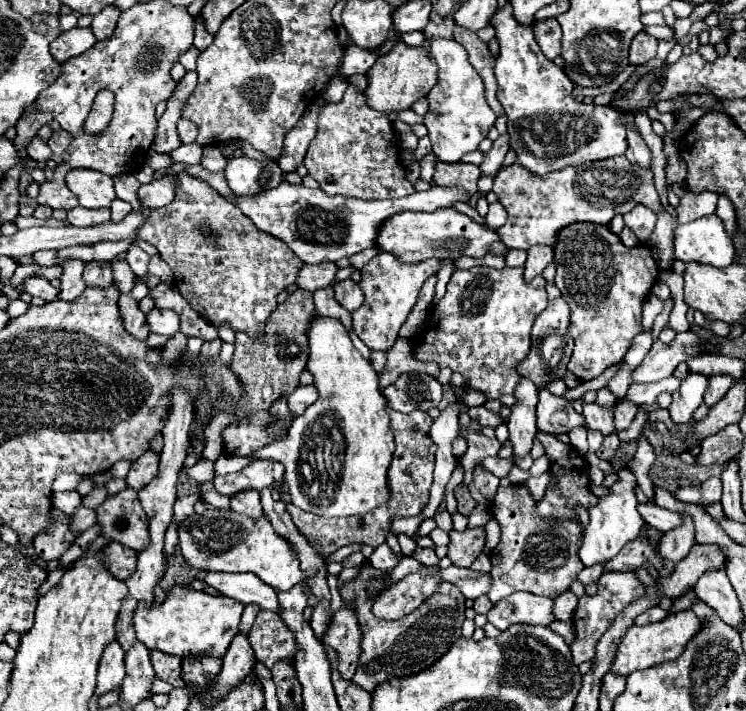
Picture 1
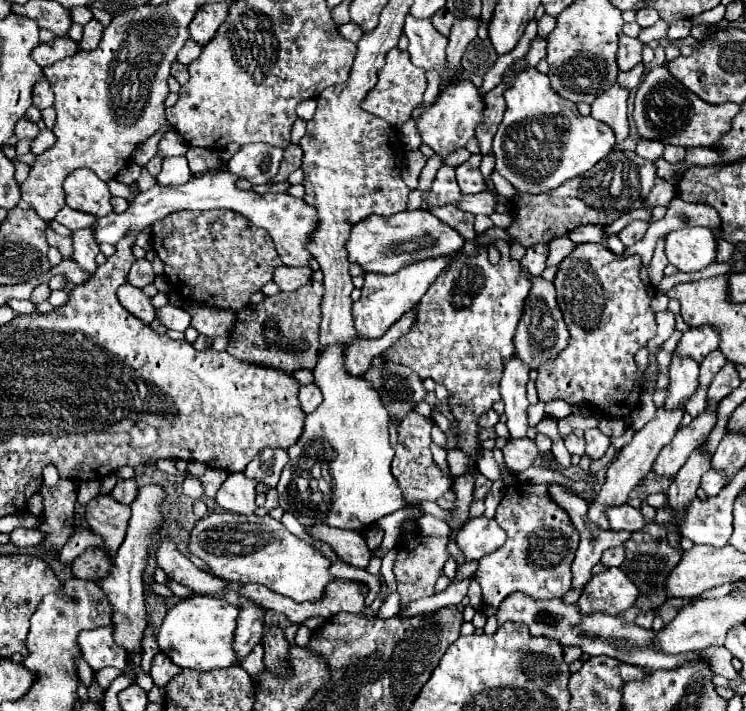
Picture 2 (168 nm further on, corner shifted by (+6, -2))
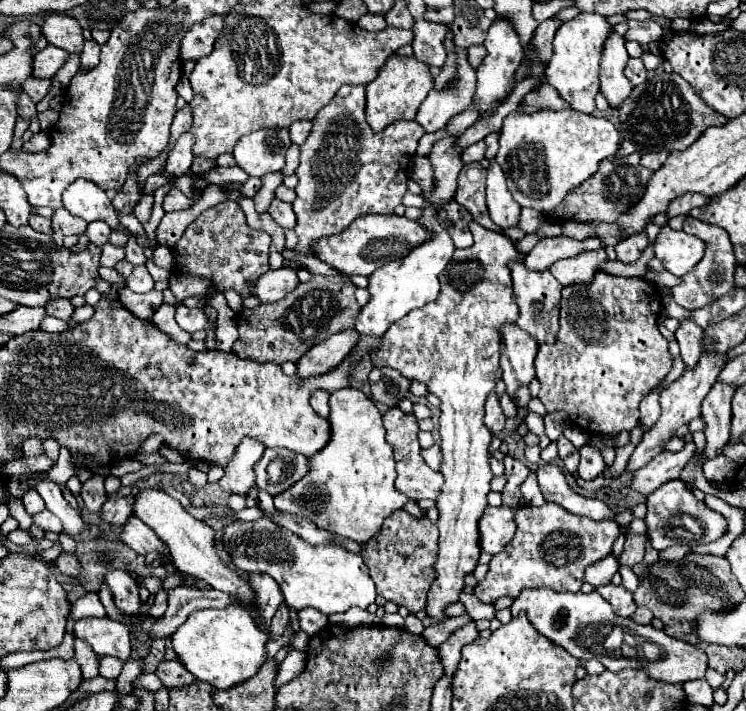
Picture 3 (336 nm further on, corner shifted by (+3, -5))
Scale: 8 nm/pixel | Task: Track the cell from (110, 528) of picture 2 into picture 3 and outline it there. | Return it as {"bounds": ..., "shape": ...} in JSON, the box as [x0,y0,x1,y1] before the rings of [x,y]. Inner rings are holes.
{"bounds":[82,475,108,513],"shape":[[[92,475],[84,485],[82,485],[82,499],[84,505],[90,513],[100,513],[102,505],[108,499],[108,493],[104,489],[104,475]]]}

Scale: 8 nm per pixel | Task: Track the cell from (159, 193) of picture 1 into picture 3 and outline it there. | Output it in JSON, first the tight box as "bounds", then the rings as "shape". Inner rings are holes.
{"bounds":[166,133,194,177],"shape":[[[190,133],[180,135],[180,139],[176,141],[174,149],[168,155],[166,173],[170,173],[172,177],[180,177],[190,169],[190,163],[192,163],[192,157],[194,157],[192,155],[192,143],[194,143],[194,139],[192,139]]]}

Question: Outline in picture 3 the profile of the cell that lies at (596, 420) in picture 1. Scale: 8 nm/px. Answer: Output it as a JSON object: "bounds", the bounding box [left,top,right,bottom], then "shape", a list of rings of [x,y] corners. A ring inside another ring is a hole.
{"bounds":[578,445,606,481],"shape":[[[584,445],[580,449],[580,467],[578,467],[578,477],[590,481],[596,479],[600,473],[606,471],[606,463],[602,459],[600,449],[592,447],[592,445]]]}

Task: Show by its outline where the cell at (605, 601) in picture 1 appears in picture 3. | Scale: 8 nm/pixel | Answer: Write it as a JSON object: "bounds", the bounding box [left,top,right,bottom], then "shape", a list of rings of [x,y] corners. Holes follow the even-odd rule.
{"bounds":[596,583,636,617],"shape":[[[608,583],[608,585],[602,585],[596,589],[614,609],[616,615],[620,617],[630,617],[634,611],[636,611],[636,603],[632,599],[632,593],[628,589],[624,589],[624,585],[614,585],[614,583]]]}

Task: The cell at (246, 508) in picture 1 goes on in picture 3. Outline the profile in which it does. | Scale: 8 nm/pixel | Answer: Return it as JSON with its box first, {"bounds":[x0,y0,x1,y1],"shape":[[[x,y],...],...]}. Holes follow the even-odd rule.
{"bounds":[218,439,264,495],"shape":[[[244,439],[236,453],[234,459],[228,463],[228,467],[224,469],[224,477],[218,481],[220,487],[230,493],[230,495],[246,495],[252,487],[254,487],[254,463],[262,457],[264,453],[264,445],[254,441],[254,439]]]}

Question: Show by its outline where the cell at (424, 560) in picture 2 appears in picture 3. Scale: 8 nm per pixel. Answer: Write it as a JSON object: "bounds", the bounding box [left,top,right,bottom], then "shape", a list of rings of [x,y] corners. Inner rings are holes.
{"bounds":[362,511,438,613],"shape":[[[394,511],[384,523],[382,529],[364,543],[362,553],[370,577],[376,583],[378,595],[396,605],[408,607],[410,613],[418,613],[426,607],[426,595],[430,583],[434,583],[434,559],[438,557],[438,527],[428,519],[414,519],[406,511]]]}

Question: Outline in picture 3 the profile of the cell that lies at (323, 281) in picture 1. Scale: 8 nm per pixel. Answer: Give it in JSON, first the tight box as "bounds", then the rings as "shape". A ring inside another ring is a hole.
{"bounds":[254,267,300,303],"shape":[[[280,267],[264,273],[258,279],[254,287],[254,295],[260,297],[262,303],[274,303],[274,301],[280,301],[284,295],[288,295],[290,291],[294,291],[298,285],[300,285],[300,279],[296,269]]]}

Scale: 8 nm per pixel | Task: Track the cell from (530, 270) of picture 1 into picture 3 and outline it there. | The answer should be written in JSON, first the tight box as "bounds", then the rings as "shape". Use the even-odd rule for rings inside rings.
{"bounds":[524,237,602,271],"shape":[[[552,237],[552,239],[542,239],[536,243],[536,247],[526,255],[524,265],[530,271],[546,271],[552,263],[556,263],[558,259],[564,257],[574,257],[580,251],[592,251],[592,249],[602,249],[602,243],[594,237],[594,239],[584,239],[584,241],[576,241],[576,239],[566,239],[566,237]]]}

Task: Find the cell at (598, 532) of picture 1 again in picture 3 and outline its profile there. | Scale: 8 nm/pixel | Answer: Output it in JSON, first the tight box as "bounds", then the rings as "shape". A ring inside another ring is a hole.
{"bounds":[626,355,726,473],"shape":[[[702,355],[698,365],[694,369],[688,369],[682,373],[682,377],[678,381],[674,381],[668,389],[662,391],[660,395],[660,407],[662,407],[662,415],[660,419],[644,433],[642,441],[636,445],[628,465],[626,465],[626,471],[634,473],[638,469],[642,469],[652,457],[656,457],[660,451],[664,451],[664,445],[674,437],[674,433],[682,427],[682,425],[688,425],[692,419],[696,419],[700,415],[700,403],[702,399],[708,395],[710,387],[716,383],[716,377],[720,373],[720,369],[724,367],[726,363],[726,357],[724,355]]]}

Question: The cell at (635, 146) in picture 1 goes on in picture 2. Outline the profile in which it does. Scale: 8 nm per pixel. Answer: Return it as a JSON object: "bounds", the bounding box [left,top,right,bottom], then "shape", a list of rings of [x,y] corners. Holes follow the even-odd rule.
{"bounds":[591,82,629,142],"shape":[[[615,82],[609,90],[605,90],[595,104],[591,104],[591,116],[599,122],[609,124],[615,130],[617,142],[623,142],[629,136],[629,120],[627,120],[627,98],[629,90]]]}

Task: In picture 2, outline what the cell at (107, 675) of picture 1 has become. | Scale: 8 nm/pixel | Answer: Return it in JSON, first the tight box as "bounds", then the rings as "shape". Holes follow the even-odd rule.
{"bounds":[77,624,127,670],"shape":[[[113,624],[79,632],[77,644],[81,648],[83,658],[93,670],[101,670],[105,666],[115,666],[119,670],[127,668],[127,652],[115,642],[113,632]]]}

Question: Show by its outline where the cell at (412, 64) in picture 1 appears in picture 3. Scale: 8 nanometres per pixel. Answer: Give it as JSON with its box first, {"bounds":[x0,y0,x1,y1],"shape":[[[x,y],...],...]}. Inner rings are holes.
{"bounds":[366,55,434,131],"shape":[[[390,55],[386,59],[382,71],[374,81],[366,85],[366,121],[374,131],[382,131],[390,123],[398,119],[414,119],[420,103],[426,99],[430,89],[434,87],[434,79],[428,71],[428,65],[414,57]]]}

